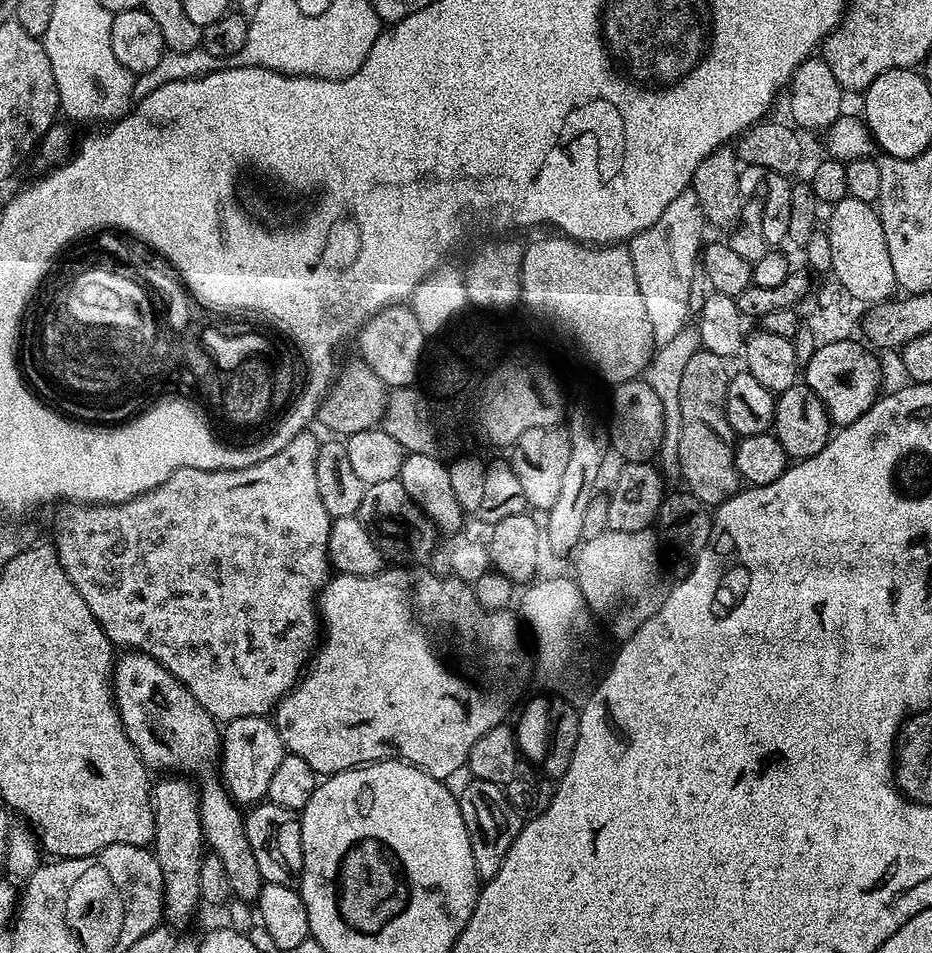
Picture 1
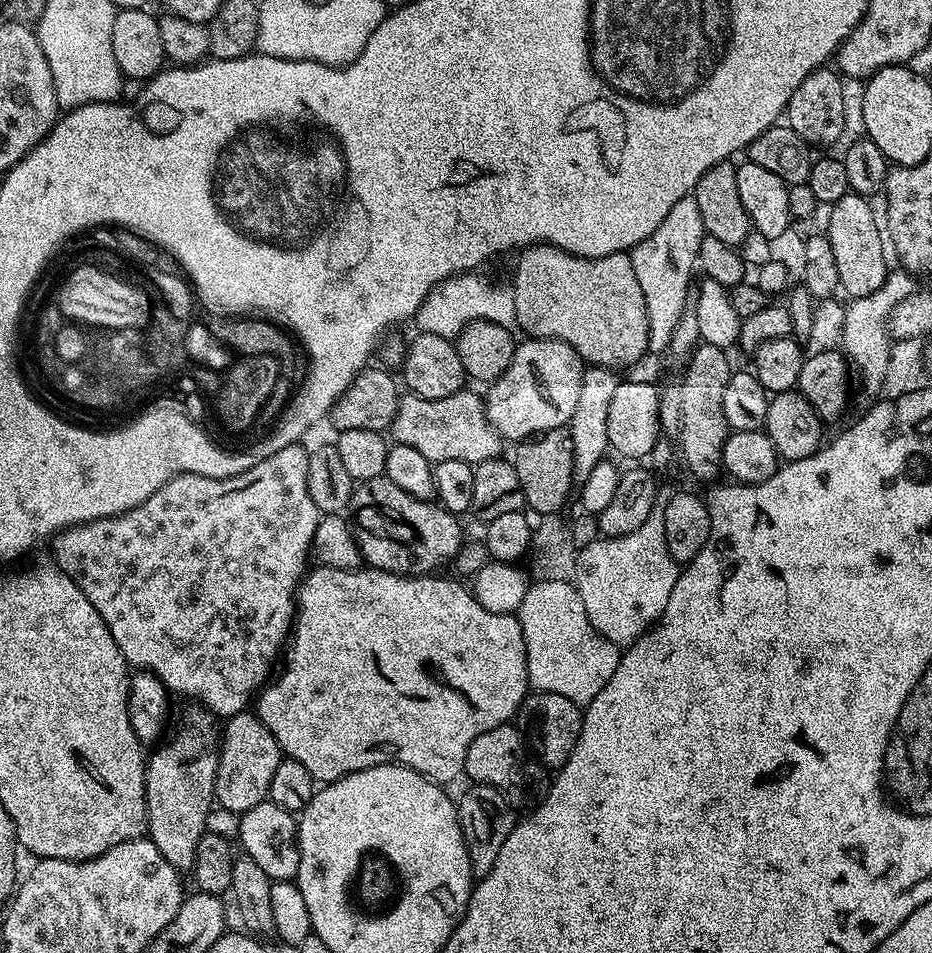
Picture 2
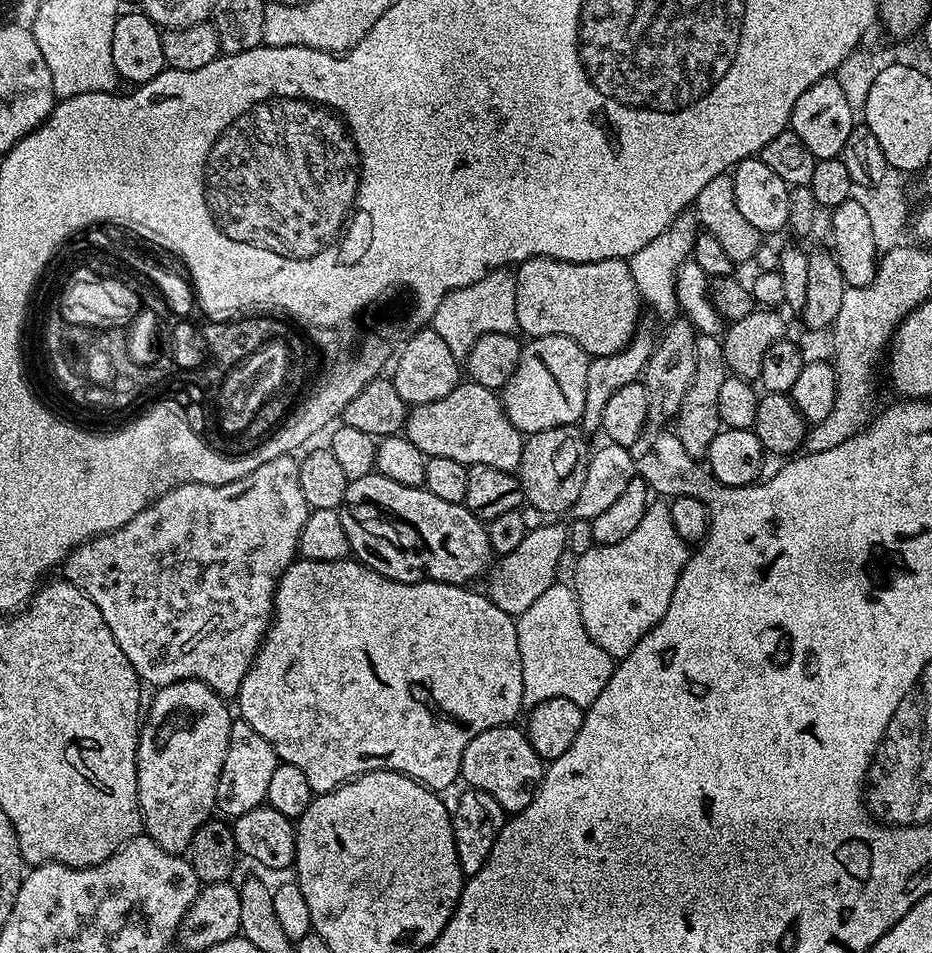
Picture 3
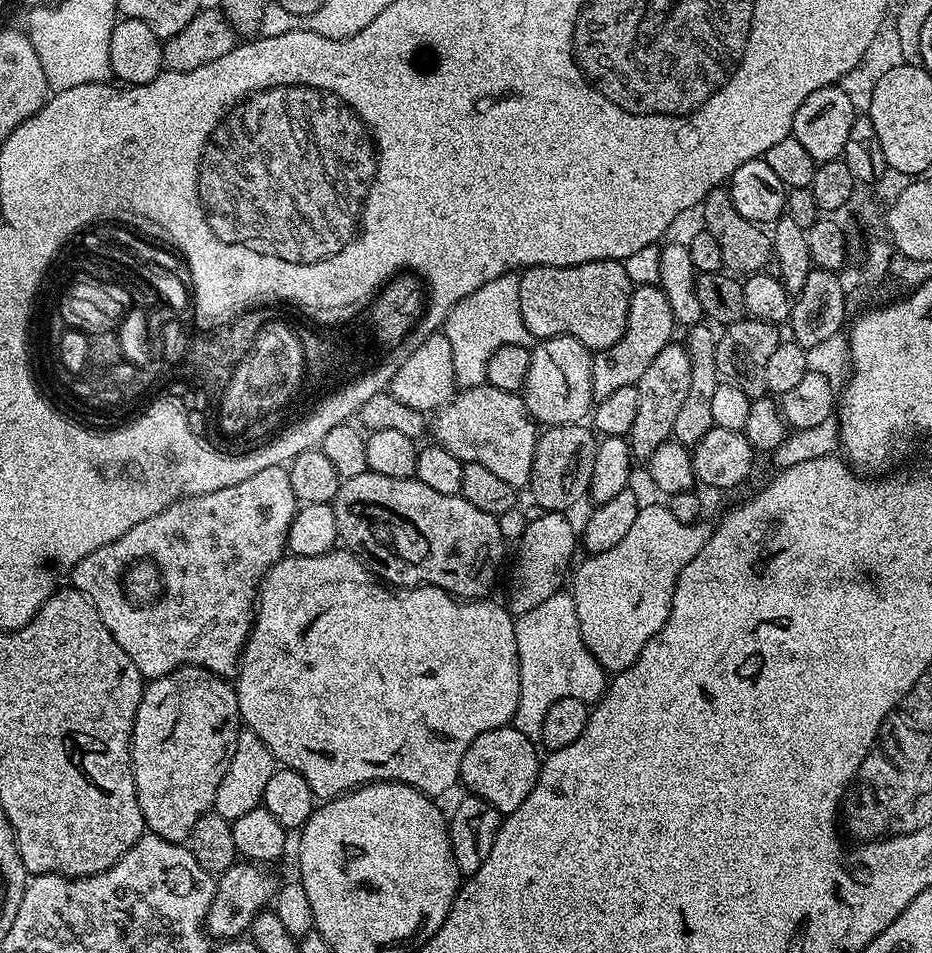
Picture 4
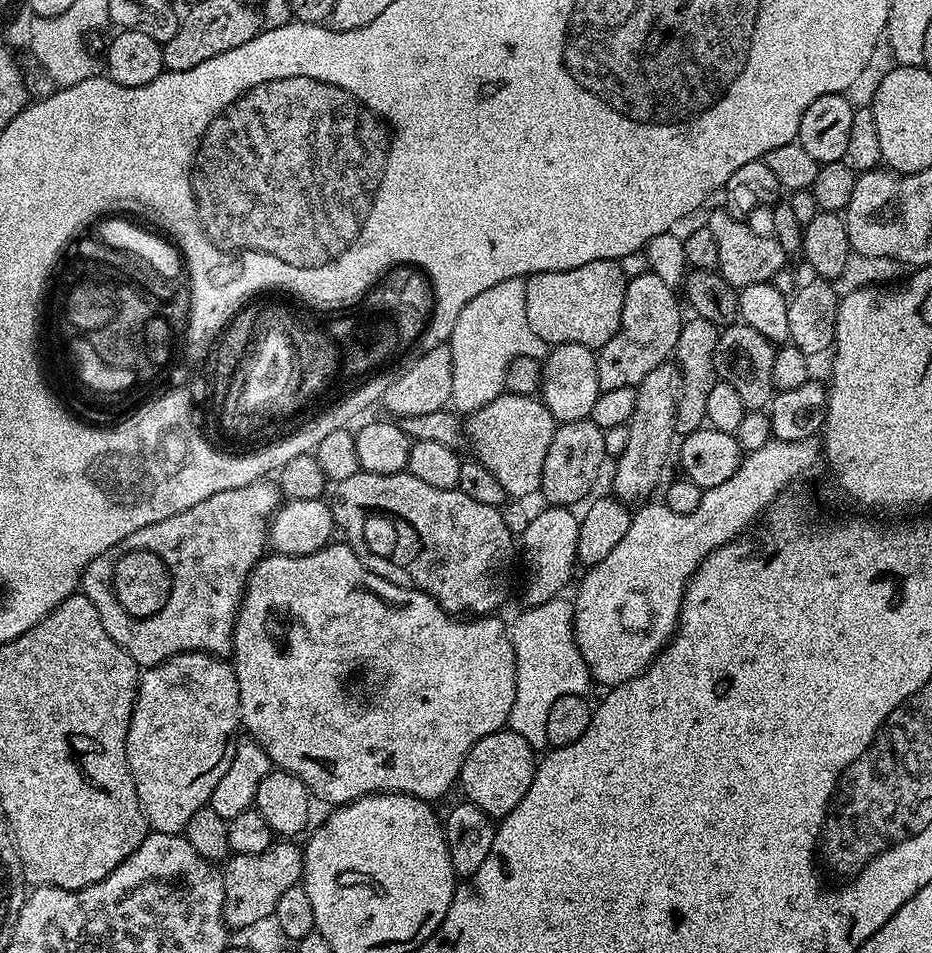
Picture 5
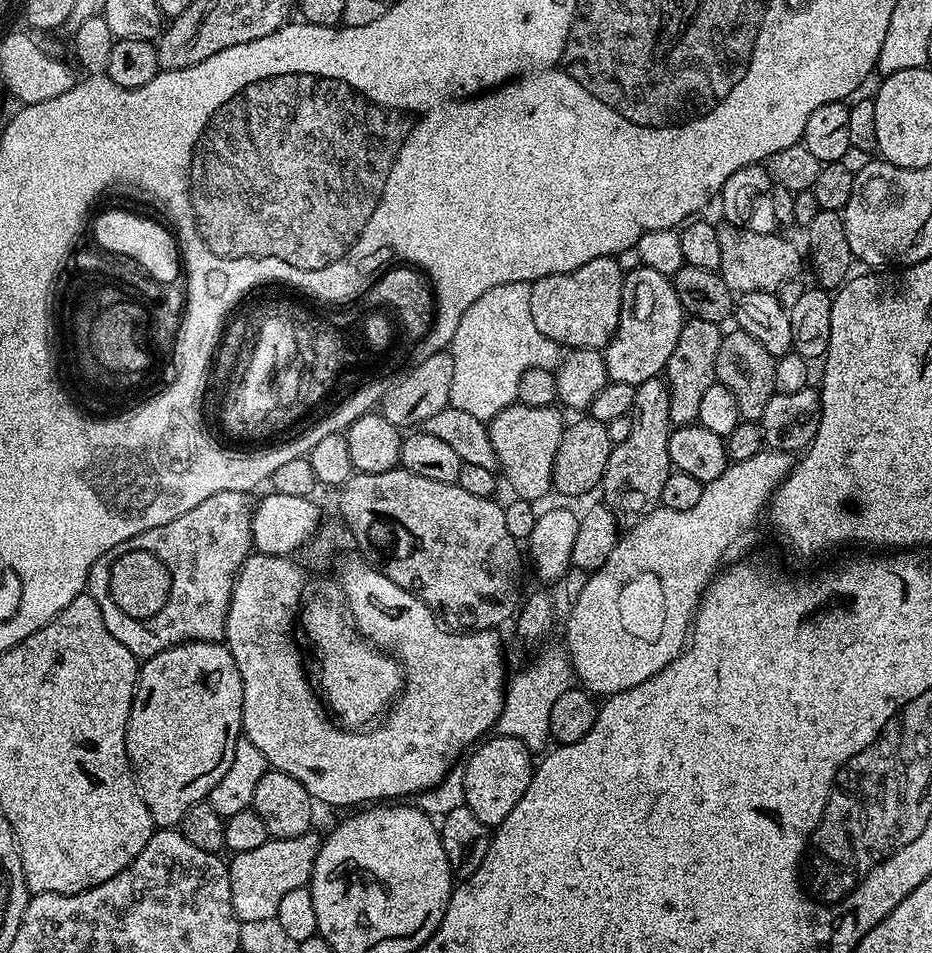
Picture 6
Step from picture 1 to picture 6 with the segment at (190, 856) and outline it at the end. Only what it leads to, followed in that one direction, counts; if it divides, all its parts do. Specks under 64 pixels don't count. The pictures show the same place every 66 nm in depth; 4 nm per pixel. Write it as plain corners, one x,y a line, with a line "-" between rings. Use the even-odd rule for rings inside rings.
193,640
187,644
175,644
172,648
154,654
143,661
138,668
136,693
132,699
130,718
126,726
126,750
128,762
132,766
132,774
136,777
136,786
140,790
142,802
146,802
146,810
150,810
150,818
157,829
175,829
180,820
190,810
190,806
207,801
210,790
222,782
222,774
230,770
230,762
234,759
234,746
242,735
242,674
238,674
238,666
230,654
228,645
215,640

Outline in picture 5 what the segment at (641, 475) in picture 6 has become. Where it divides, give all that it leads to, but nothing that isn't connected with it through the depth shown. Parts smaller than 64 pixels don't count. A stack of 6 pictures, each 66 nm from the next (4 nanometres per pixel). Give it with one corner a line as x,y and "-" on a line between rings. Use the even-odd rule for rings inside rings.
672,362
650,370
650,374
646,374
646,378
642,378
642,382
636,385
634,414
626,425
628,437
624,440
624,449
621,450
620,457
616,460
616,469
612,472
610,492
617,500
643,501
648,498
643,496
648,496
655,490
656,483
668,464
668,451
671,448
673,451
674,448
672,436
677,435
676,411
681,387
680,369

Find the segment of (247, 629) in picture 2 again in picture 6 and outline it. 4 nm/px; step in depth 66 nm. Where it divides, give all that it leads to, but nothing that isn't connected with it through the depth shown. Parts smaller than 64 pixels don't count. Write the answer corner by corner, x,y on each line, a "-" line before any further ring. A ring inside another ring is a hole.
226,490
222,494
214,494
194,506
182,518
174,518
174,522
166,522
166,526
154,526
154,530
146,530
118,546
114,550
106,550
88,575
87,595
98,602
102,610
102,622
106,622
106,630
130,650
141,661
146,661
162,650
172,648
175,644
187,644
193,640
223,641
226,630
226,614
230,606
232,591
236,585
236,576
244,559
253,551
252,547
252,509
254,500
249,493
-
144,555
148,555
156,564
164,567
168,576
152,576
152,568
144,564
-
120,568
120,576
124,580
136,580
129,586
128,600
134,607
140,608
147,600
157,600
161,608
149,616
131,616
118,601
112,597
112,579

